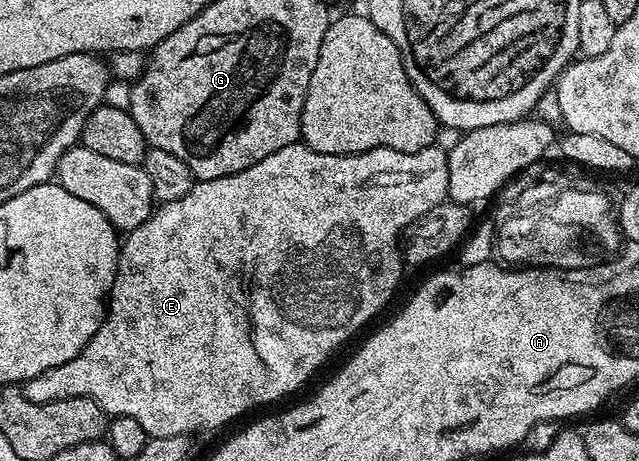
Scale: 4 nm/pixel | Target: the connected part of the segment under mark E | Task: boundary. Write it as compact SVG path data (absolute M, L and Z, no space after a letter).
M299 141L288 145L284 149L276 149L276 153L268 153L268 157L264 157L264 161L256 161L256 165L252 165L248 169L244 169L235 175L216 177L215 179L204 179L195 182L194 187L190 189L184 197L180 197L180 201L161 204L161 206L150 215L149 219L144 221L138 228L129 231L125 238L121 240L116 277L114 278L113 285L110 286L110 298L106 304L106 316L102 318L100 329L96 329L92 341L88 341L88 345L84 345L82 352L76 357L72 357L72 361L68 361L56 369L48 369L48 373L40 373L40 377L32 377L27 383L21 384L20 390L22 396L28 401L36 401L37 403L51 403L52 401L60 401L61 399L88 397L92 401L96 401L96 405L100 405L100 409L104 409L107 416L123 415L124 417L133 417L133 419L144 428L146 436L152 439L167 439L168 437L176 437L177 435L189 436L191 434L190 431L214 431L217 427L222 427L225 423L230 423L233 419L238 419L241 415L248 414L253 407L262 407L265 403L274 403L277 399L282 399L285 395L292 394L297 387L304 386L305 383L309 381L310 374L312 374L345 339L352 338L353 335L393 297L394 290L397 289L398 282L402 279L402 267L404 268L404 260L400 250L402 232L406 230L408 225L412 225L417 219L424 217L424 213L428 213L433 207L443 203L448 193L449 161L447 159L447 152L437 145L425 147L416 153L404 153L396 149L381 147L380 149L365 151L359 155L329 155L328 153L316 153L311 147Z

